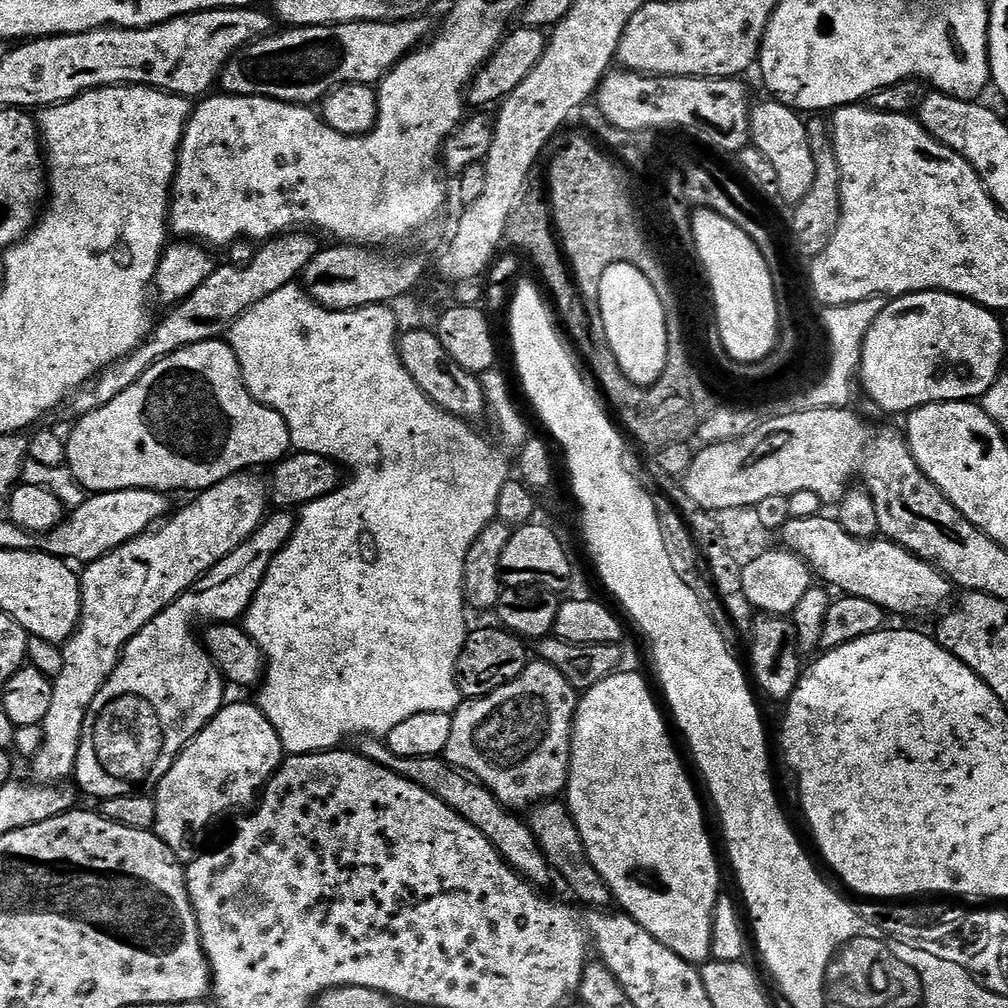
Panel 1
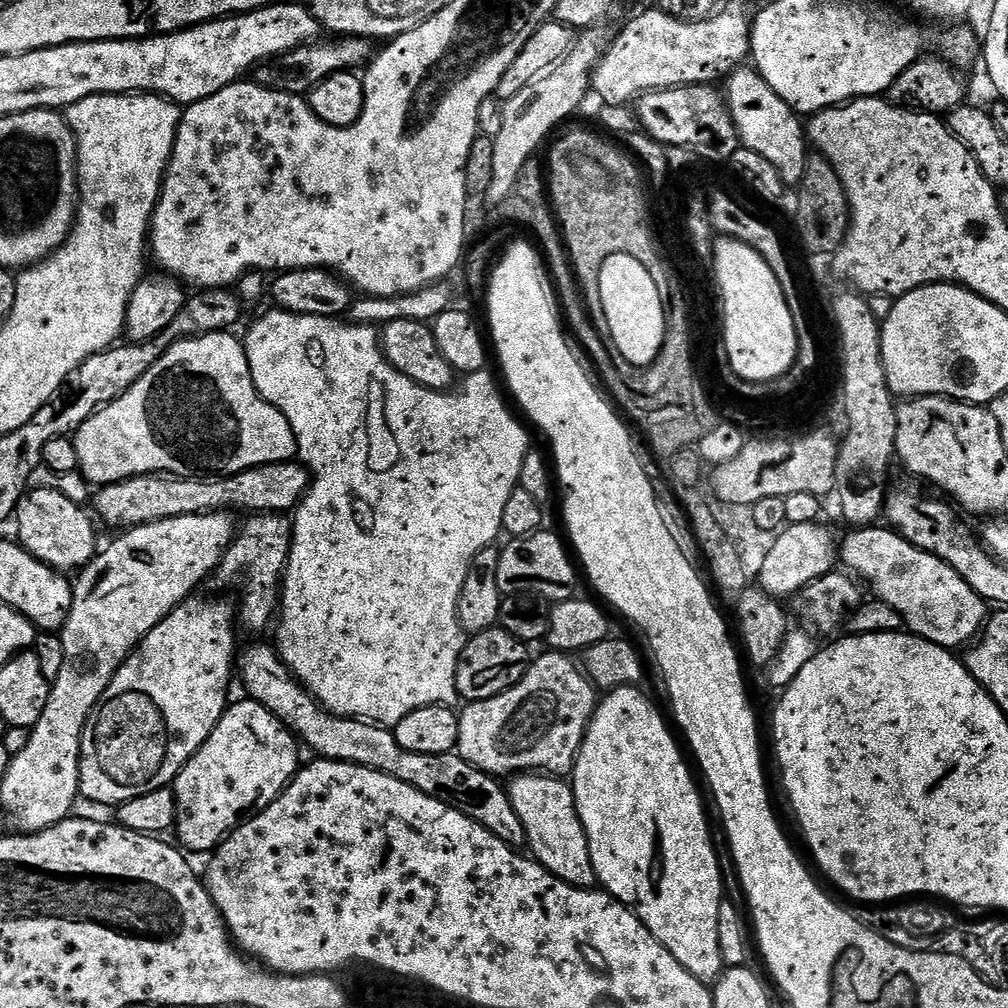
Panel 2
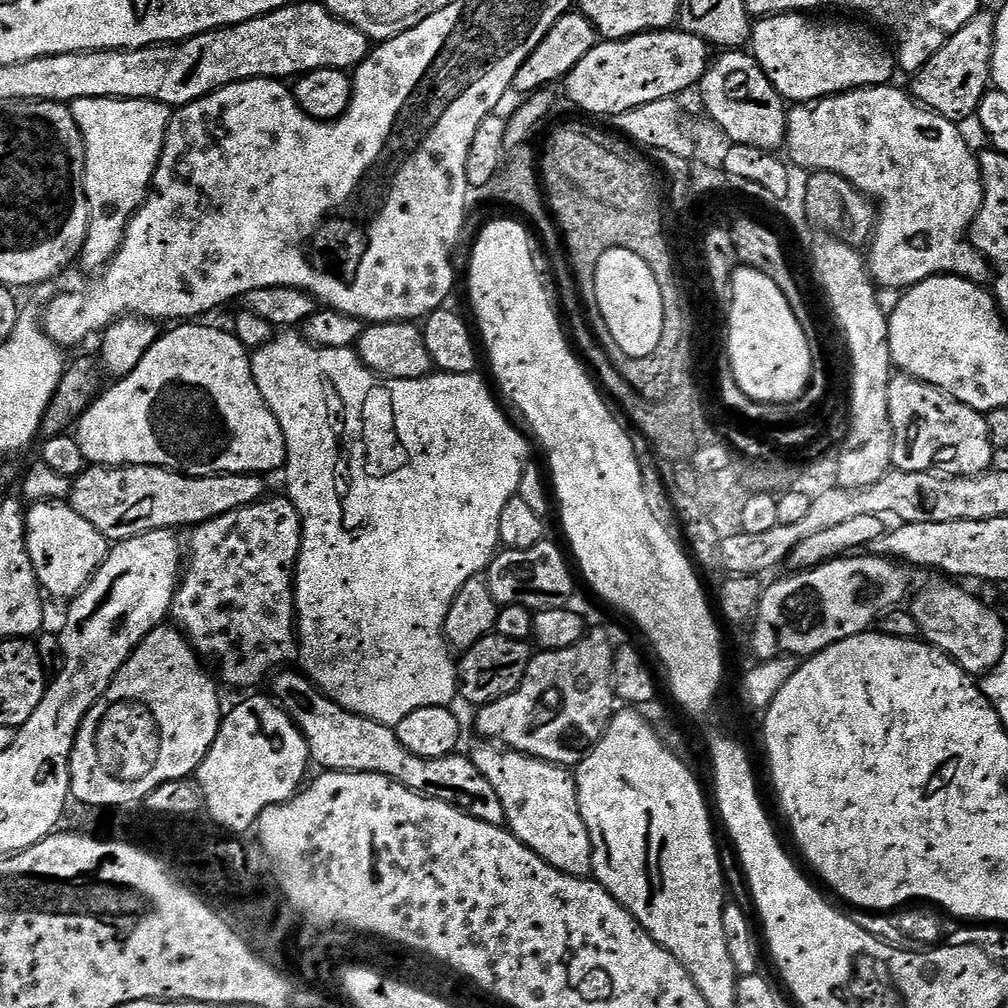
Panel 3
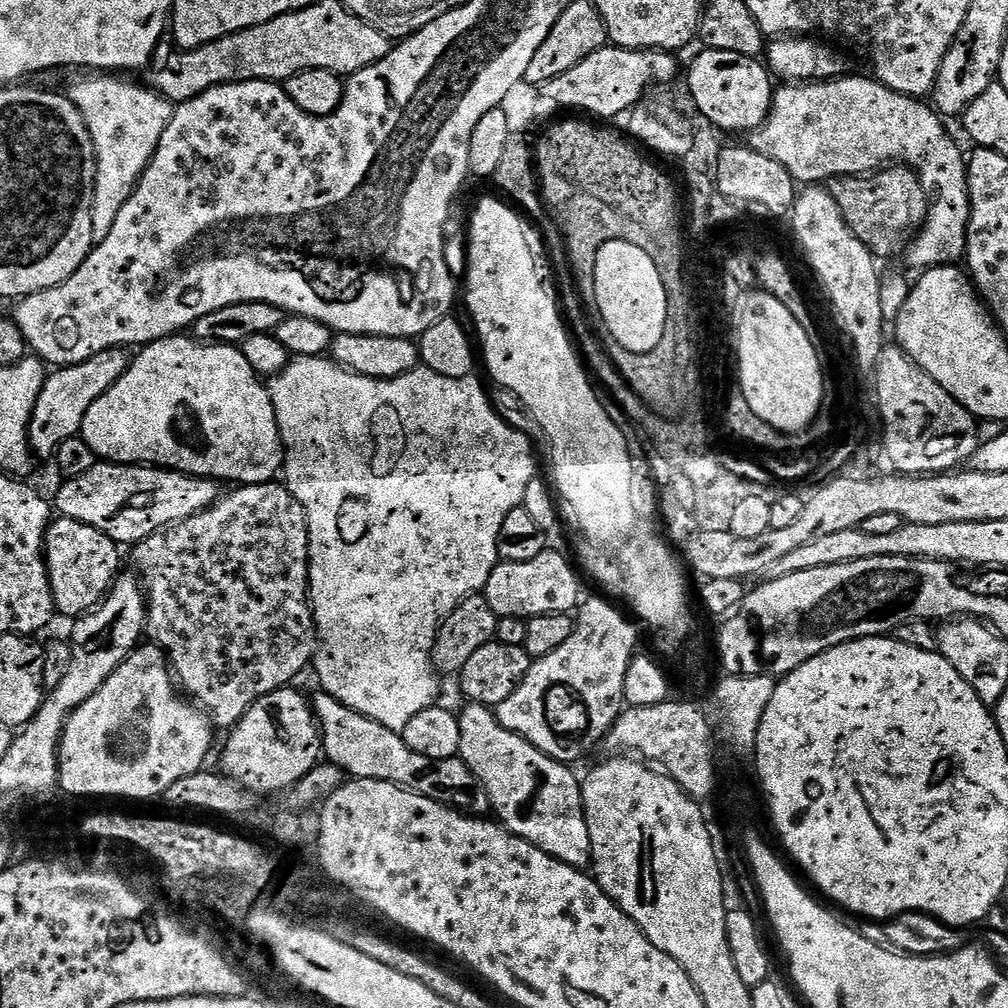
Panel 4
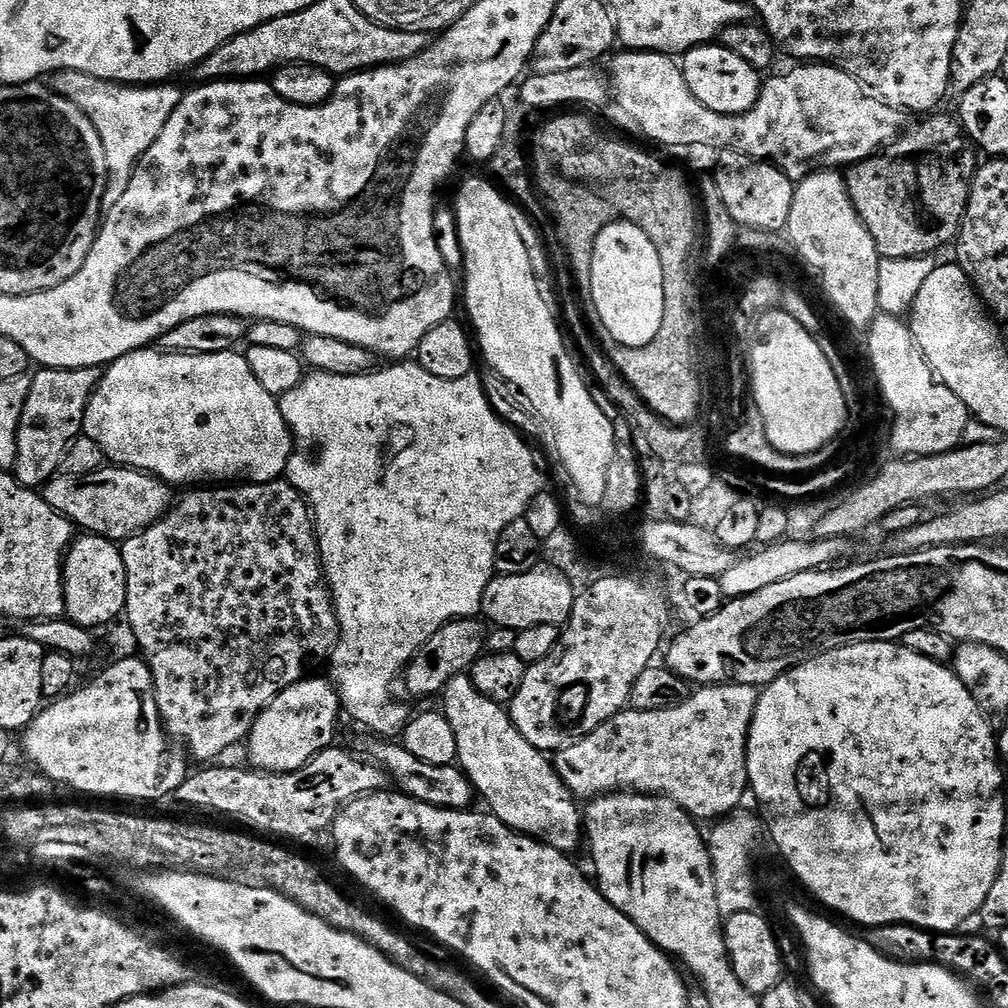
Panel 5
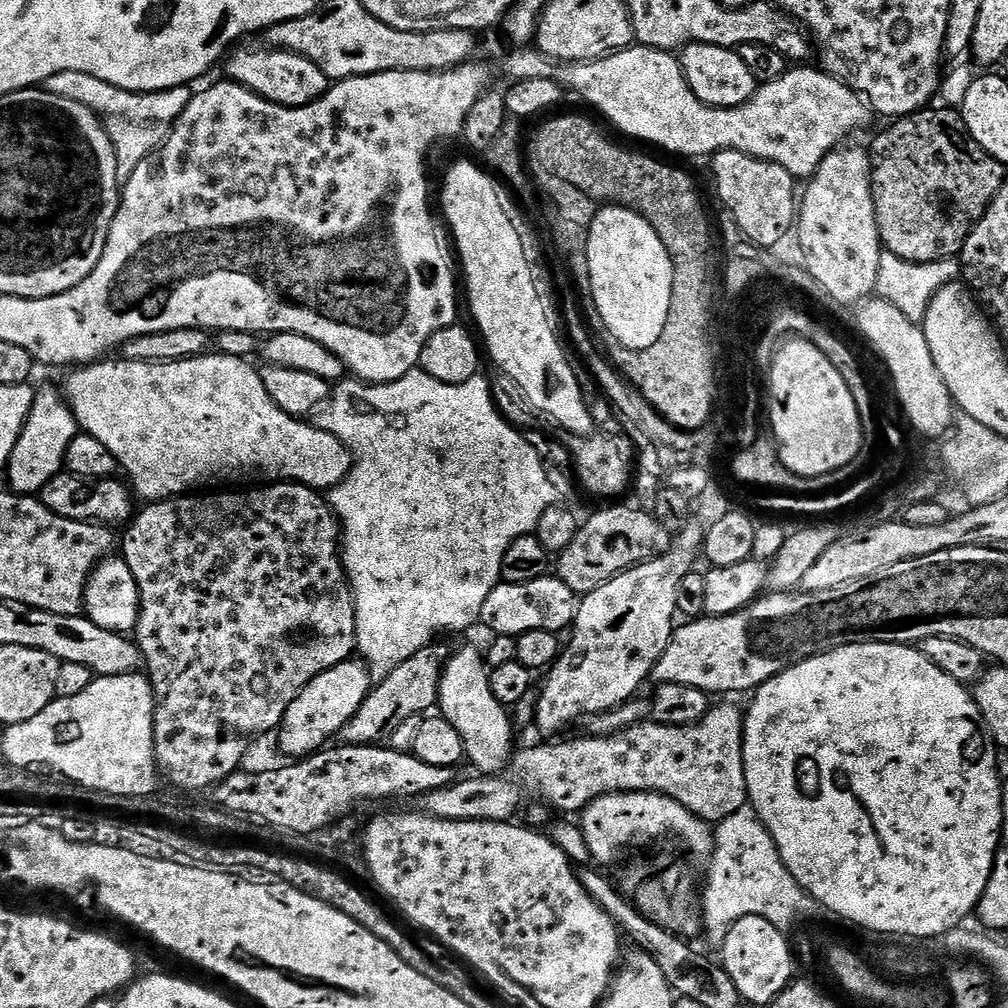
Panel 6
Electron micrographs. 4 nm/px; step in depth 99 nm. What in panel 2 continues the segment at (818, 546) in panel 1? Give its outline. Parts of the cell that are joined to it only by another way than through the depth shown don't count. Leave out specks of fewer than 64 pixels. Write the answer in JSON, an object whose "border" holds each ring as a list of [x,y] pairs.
{"border":[[[857,527],[842,540],[838,556],[845,564],[843,567],[861,581],[873,580],[876,583],[875,599],[894,606],[894,610],[902,614],[904,628],[911,635],[949,650],[971,645],[990,615],[986,601],[970,590],[970,582],[966,582],[958,570],[942,562],[942,558],[914,547],[891,527],[880,527]]]}

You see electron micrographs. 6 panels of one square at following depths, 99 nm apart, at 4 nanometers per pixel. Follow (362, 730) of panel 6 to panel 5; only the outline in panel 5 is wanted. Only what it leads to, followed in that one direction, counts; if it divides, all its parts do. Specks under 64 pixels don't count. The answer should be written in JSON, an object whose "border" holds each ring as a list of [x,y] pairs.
{"border":[[[469,618],[467,620],[451,620],[438,634],[434,634],[418,650],[416,657],[409,662],[407,668],[402,673],[402,684],[408,687],[408,692],[412,696],[432,696],[443,693],[446,685],[456,676],[465,675],[471,669],[472,664],[479,656],[485,655],[486,628],[479,619]]]}

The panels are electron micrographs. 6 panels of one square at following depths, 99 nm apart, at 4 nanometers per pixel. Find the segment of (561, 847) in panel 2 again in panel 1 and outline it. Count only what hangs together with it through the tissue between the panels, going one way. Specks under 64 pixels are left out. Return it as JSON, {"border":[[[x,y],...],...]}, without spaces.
{"border":[[[556,798],[543,801],[531,809],[527,822],[532,827],[534,838],[538,838],[555,875],[557,872],[568,883],[569,890],[577,896],[575,899],[581,905],[600,910],[613,903],[611,890],[606,886],[602,874],[598,874],[594,862],[590,862],[590,858],[586,854],[582,834],[578,834],[578,826],[574,822],[571,812],[568,811],[567,803]]]}

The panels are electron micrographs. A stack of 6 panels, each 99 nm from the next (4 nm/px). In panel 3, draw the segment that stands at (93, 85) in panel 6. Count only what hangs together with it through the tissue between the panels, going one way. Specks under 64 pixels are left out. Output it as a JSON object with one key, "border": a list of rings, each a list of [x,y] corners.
{"border":[[[78,98],[71,101],[70,107],[84,139],[84,185],[90,210],[90,226],[78,260],[81,265],[100,270],[122,246],[129,222],[144,205],[152,187],[152,175],[164,149],[170,109],[156,100],[114,98]]]}

